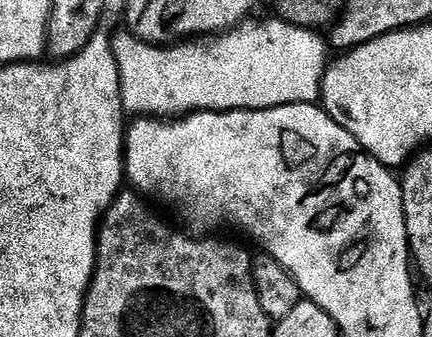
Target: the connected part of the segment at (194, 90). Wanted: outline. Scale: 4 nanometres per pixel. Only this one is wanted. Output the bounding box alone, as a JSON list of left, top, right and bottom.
[113,18,328,118]

